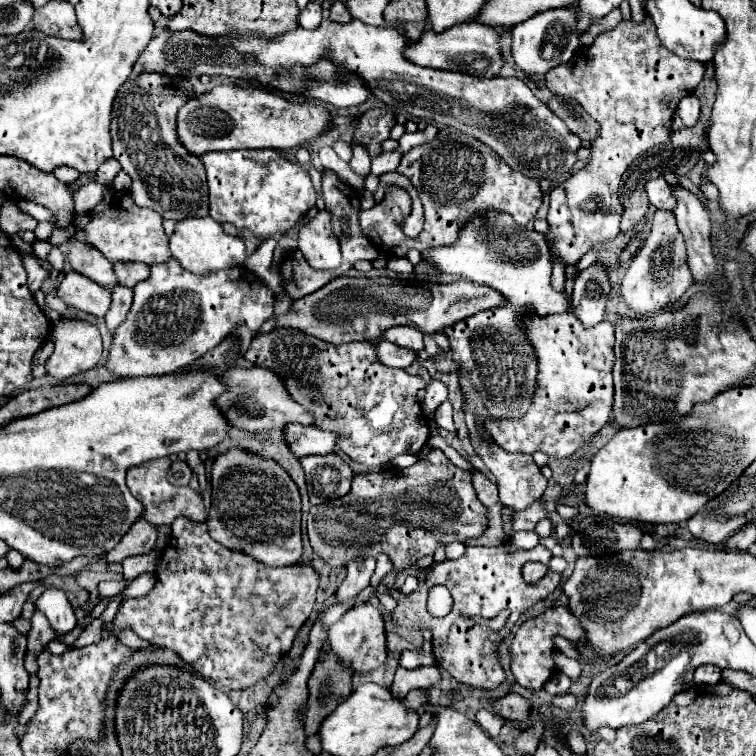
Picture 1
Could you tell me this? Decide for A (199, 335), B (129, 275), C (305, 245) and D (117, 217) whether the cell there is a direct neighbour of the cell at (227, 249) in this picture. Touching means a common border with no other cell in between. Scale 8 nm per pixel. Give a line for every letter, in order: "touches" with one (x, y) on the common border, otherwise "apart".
A: touches (205, 273)
B: apart
C: apart
D: touches (169, 249)

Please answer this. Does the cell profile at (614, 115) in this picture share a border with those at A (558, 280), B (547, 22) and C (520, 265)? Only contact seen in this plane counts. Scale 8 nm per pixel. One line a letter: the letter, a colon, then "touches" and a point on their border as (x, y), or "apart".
A: touches (562, 261)
B: touches (564, 63)
C: touches (548, 247)

